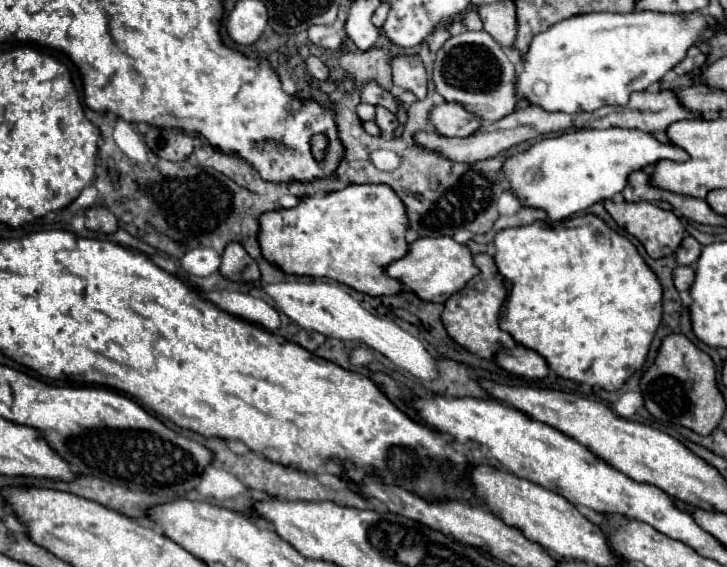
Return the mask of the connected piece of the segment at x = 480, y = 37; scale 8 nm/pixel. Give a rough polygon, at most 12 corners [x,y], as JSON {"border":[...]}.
{"border":[[487,31],[449,37],[435,91],[483,123],[515,111],[515,67]]}

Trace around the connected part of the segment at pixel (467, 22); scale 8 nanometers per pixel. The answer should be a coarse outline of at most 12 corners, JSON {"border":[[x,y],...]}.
{"border":[[465,11],[461,23],[467,29],[483,29],[475,11]]}

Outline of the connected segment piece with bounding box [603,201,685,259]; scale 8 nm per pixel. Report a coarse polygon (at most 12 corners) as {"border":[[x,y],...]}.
{"border":[[603,201],[653,259],[677,251],[683,225],[653,203]]}

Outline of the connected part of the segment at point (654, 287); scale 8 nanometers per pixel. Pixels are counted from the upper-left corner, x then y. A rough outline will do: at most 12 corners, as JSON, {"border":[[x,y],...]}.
{"border":[[595,215],[495,235],[499,327],[617,391],[661,283]]}

